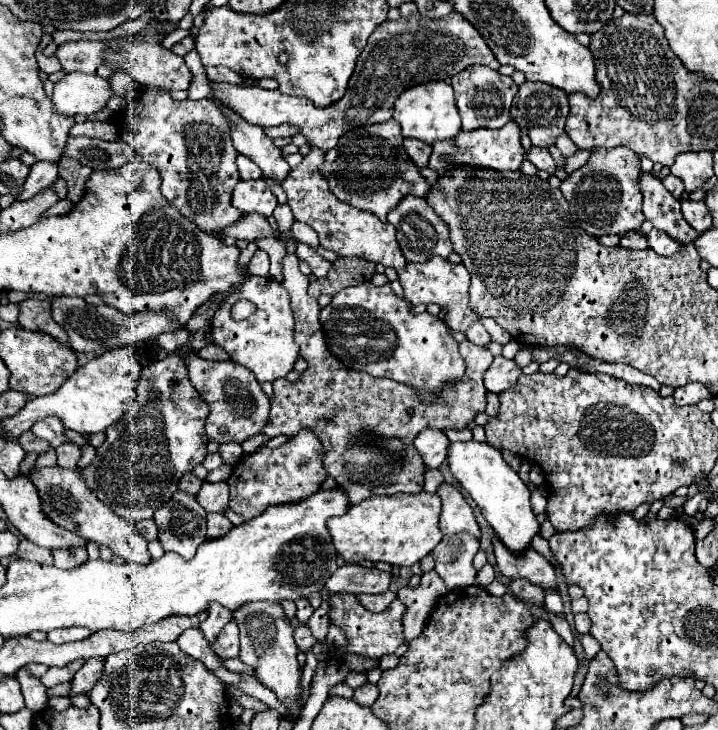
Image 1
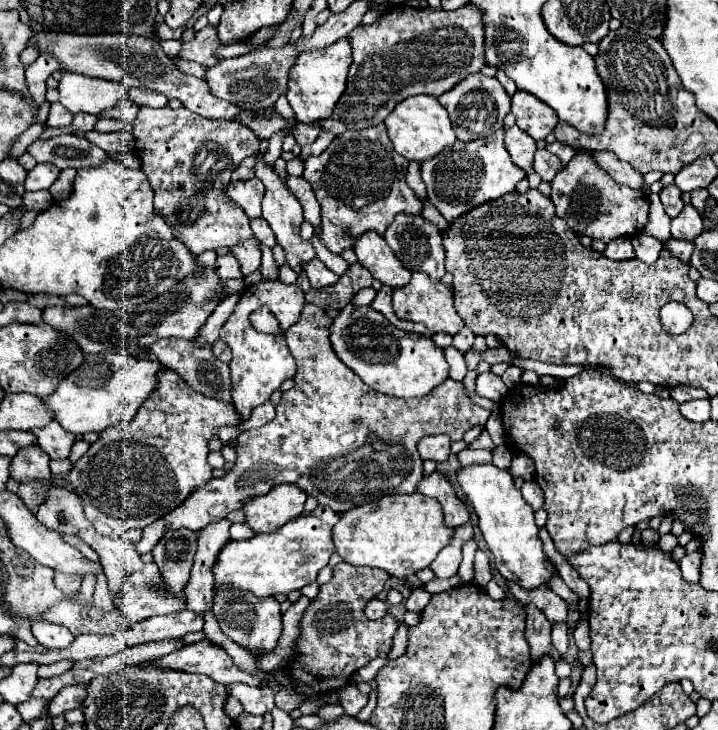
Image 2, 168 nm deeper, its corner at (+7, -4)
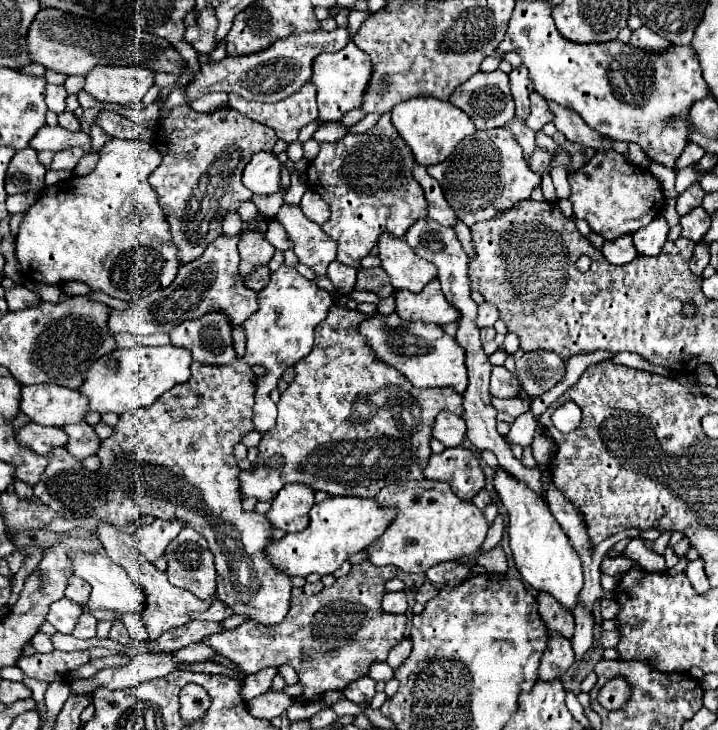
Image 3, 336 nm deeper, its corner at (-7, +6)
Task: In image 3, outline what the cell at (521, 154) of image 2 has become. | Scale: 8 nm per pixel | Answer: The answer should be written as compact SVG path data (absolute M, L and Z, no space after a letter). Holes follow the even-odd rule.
M525 66L513 68L509 72L509 82L511 82L511 94L515 100L515 116L525 120L529 116L529 94L533 92L533 84L529 82L529 72Z

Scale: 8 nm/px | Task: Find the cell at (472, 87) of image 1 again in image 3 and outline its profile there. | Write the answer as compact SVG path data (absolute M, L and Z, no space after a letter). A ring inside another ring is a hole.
M501 70L495 72L477 72L471 76L463 86L455 88L455 92L449 98L451 104L461 108L477 126L477 130L489 130L505 126L515 116L515 102L509 92L509 76Z

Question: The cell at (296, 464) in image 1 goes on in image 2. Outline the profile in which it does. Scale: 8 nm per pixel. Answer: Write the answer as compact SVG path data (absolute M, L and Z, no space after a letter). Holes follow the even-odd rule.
M283 484L275 486L261 498L249 498L249 502L245 502L241 510L245 512L247 524L255 532L271 532L285 522L301 516L305 500L307 494L299 486Z

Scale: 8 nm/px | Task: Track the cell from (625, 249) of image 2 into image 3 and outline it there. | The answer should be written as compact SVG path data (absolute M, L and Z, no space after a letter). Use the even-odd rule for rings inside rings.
M627 234L627 236L621 236L619 240L605 242L603 248L601 248L601 254L605 256L605 260L607 260L609 264L623 266L623 264L631 262L631 260L637 256L637 250L635 250L635 246L633 246L633 238Z

